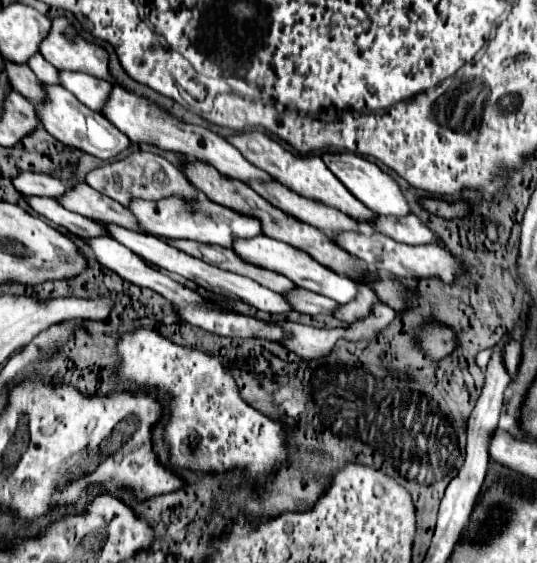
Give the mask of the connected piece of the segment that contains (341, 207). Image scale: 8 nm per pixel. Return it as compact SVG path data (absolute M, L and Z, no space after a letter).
M248 131L248 133L238 133L234 137L228 139L236 149L240 149L240 153L244 157L248 157L248 161L252 161L256 167L268 171L274 179L278 179L282 185L286 185L288 189L292 189L294 193L320 201L328 207L334 207L338 211L342 211L344 215L360 221L360 223L372 223L378 215L370 213L370 209L358 201L342 183L336 175L332 175L332 171L324 165L324 161L318 155L294 155L290 151L286 151L282 145L278 145L276 141L272 141L268 135L260 133L260 131Z

